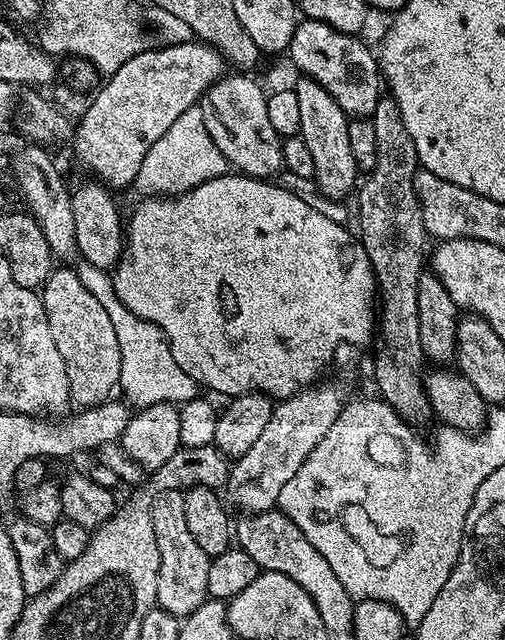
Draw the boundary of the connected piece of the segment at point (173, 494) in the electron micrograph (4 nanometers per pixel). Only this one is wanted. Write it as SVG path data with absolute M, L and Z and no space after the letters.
M159 490L150 516L154 526L154 540L160 549L157 606L179 617L188 616L200 609L208 599L208 565L211 556L206 555L204 549L192 541L192 533L188 533L188 521L184 521L184 494L181 490Z

